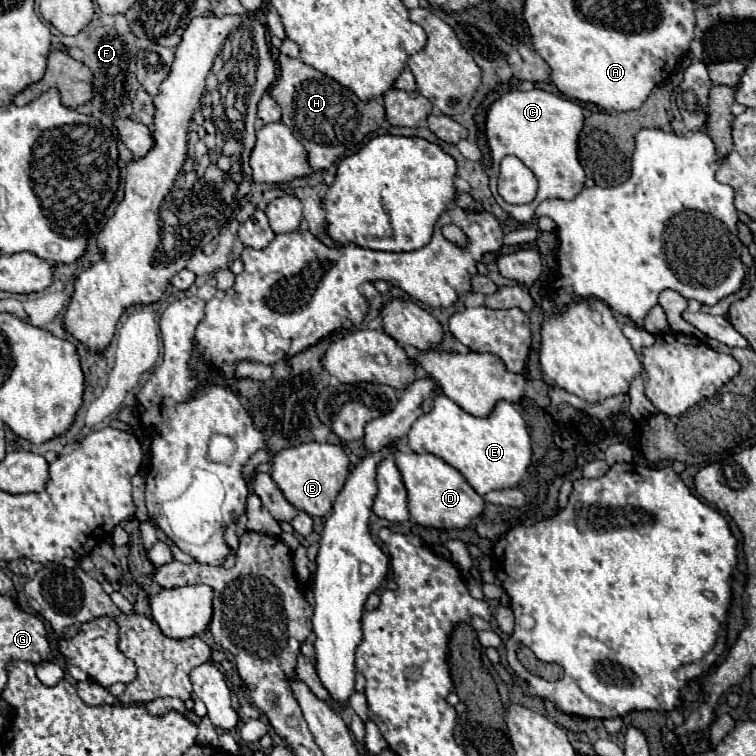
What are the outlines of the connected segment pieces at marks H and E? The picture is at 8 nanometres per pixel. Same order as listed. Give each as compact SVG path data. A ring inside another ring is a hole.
M285 54L279 56L279 76L269 90L283 110L283 124L299 138L299 142L309 152L309 164L315 172L331 168L339 158L349 156L359 150L359 144L369 132L375 132L385 120L385 110L381 114L381 98L371 102L361 102L351 90L343 88L329 76L307 66L297 58ZM353 128L353 144L351 144Z
M437 396L435 400L435 406L429 414L421 416L409 430L407 434L409 438L409 448L417 454L421 452L427 452L427 454L433 454L433 456L439 456L443 458L449 466L457 468L465 478L467 482L473 486L473 490L477 494L487 494L487 492L493 492L493 490L505 490L505 488L513 488L519 484L519 480L525 476L529 464L531 464L531 456L533 456L533 450L531 450L531 436L529 436L529 430L527 430L527 424L521 416L521 412L509 404L509 402L499 402L495 406L495 410L485 416L485 418L477 418L477 416L471 416L467 414L463 408L459 408L451 398L447 396Z

